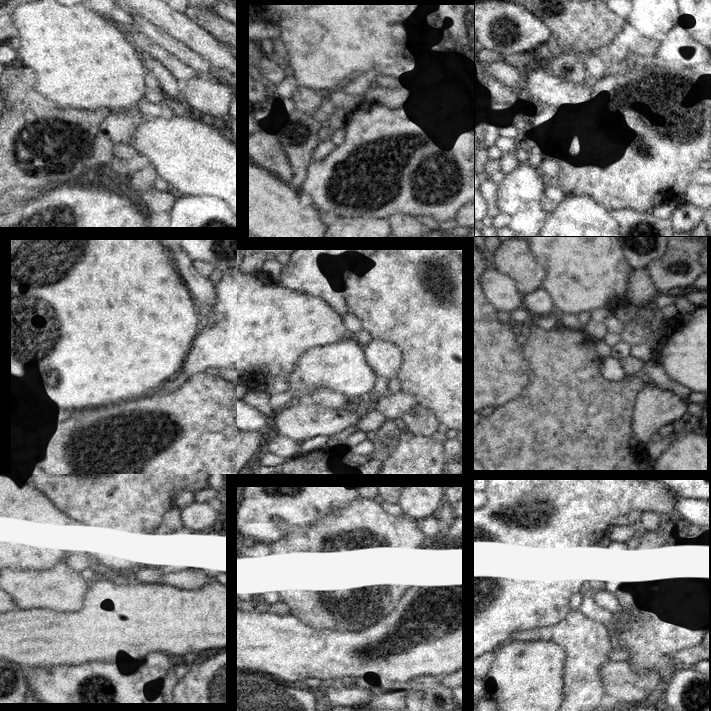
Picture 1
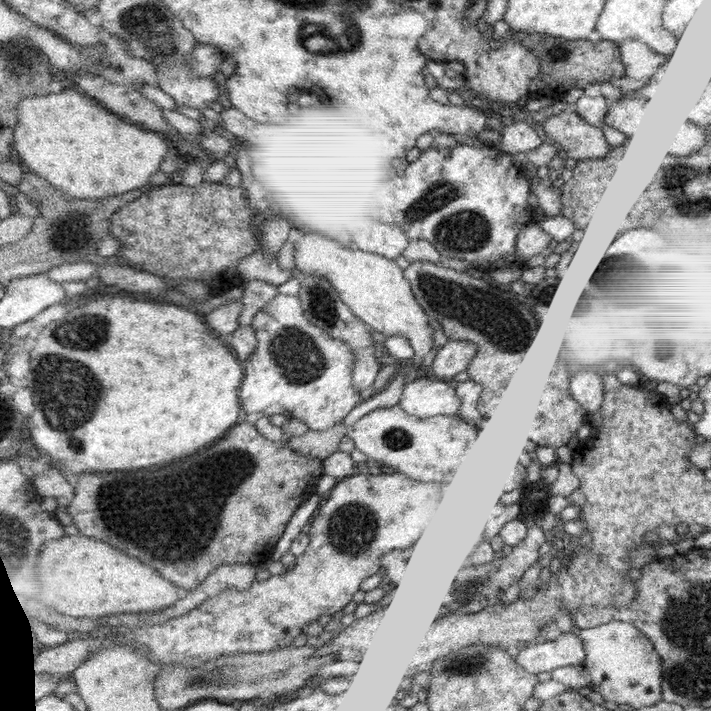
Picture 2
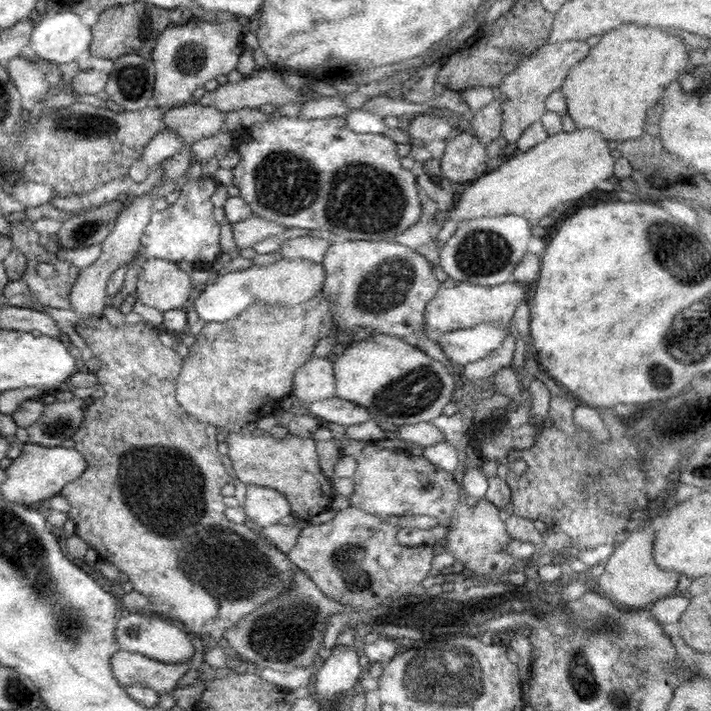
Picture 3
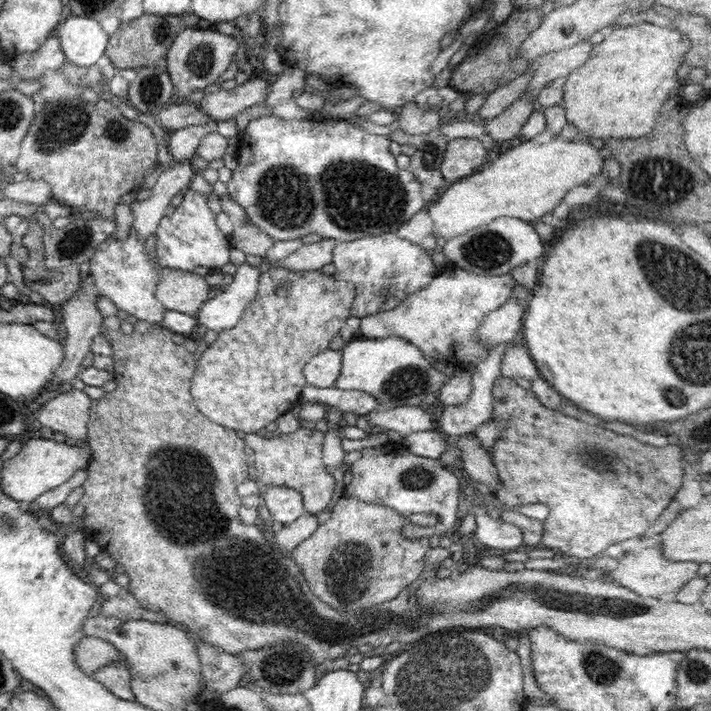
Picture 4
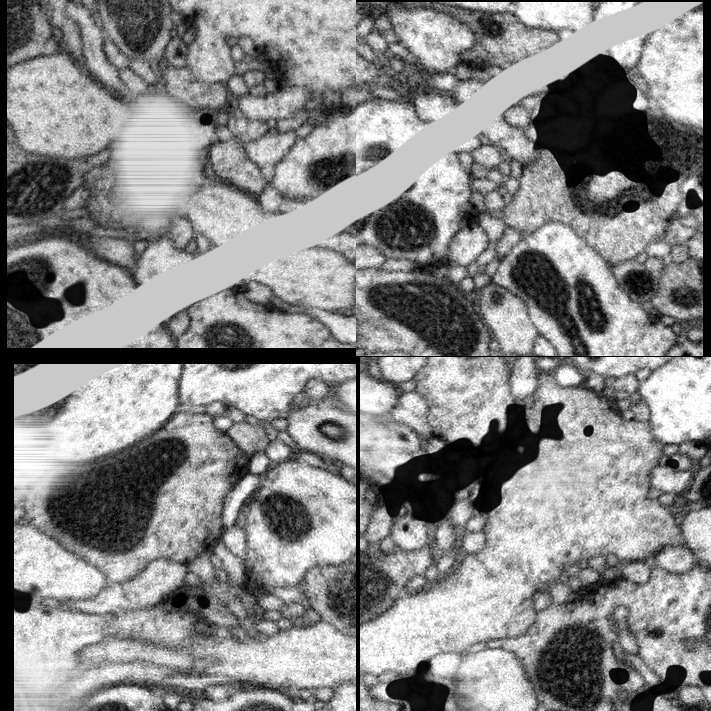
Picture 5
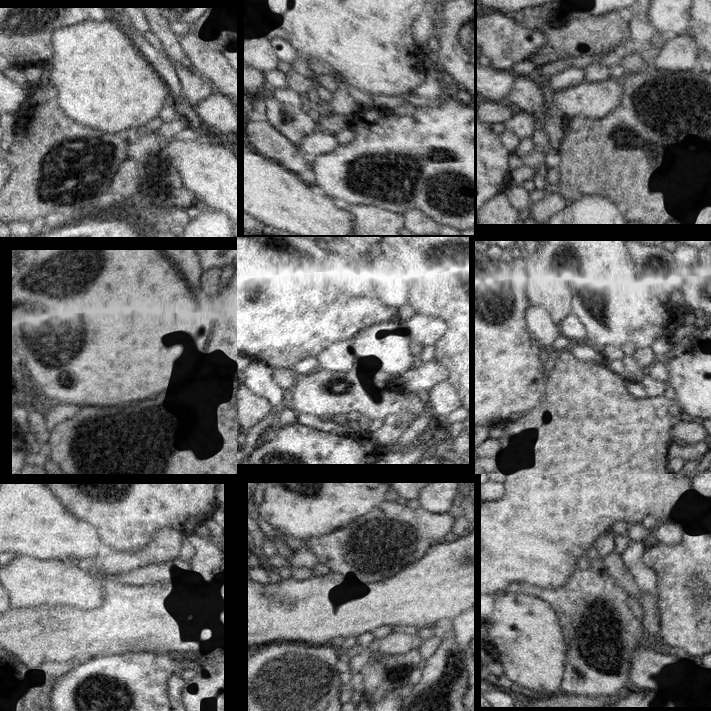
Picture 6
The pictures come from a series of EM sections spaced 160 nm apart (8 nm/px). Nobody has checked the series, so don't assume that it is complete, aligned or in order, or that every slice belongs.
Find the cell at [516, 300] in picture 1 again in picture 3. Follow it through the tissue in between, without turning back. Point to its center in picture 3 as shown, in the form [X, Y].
[290, 282]

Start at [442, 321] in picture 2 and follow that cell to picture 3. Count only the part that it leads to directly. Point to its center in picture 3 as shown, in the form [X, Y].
[237, 372]

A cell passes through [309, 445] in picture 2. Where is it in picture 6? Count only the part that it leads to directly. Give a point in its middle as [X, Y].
[250, 410]

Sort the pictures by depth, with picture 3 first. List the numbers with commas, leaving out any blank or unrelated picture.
3, 4, 1, 6, 5, 2

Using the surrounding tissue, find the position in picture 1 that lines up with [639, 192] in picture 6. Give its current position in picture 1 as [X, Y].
[630, 184]

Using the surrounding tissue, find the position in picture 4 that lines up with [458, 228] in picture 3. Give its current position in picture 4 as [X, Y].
[454, 222]

